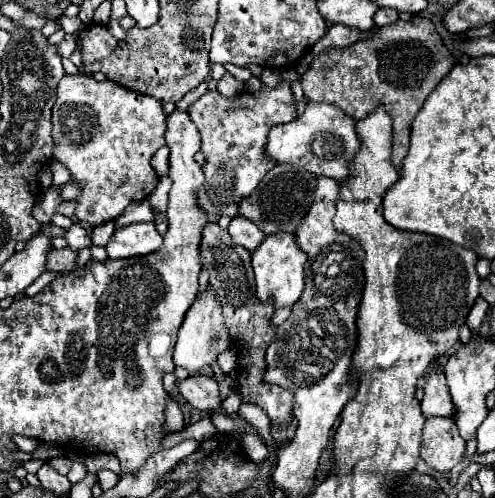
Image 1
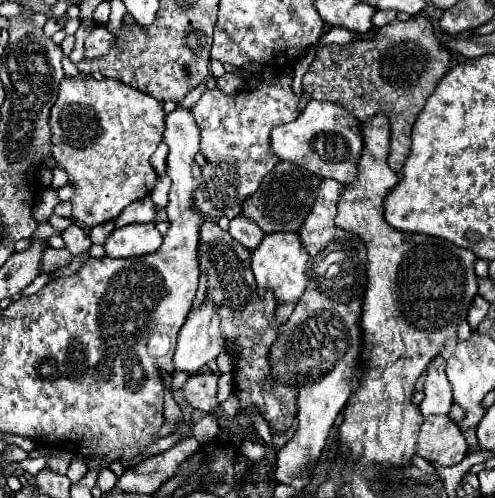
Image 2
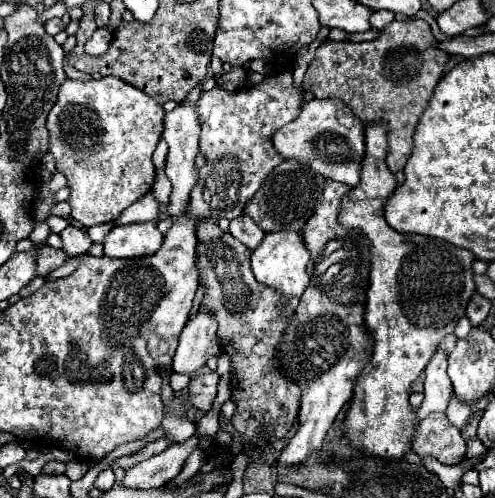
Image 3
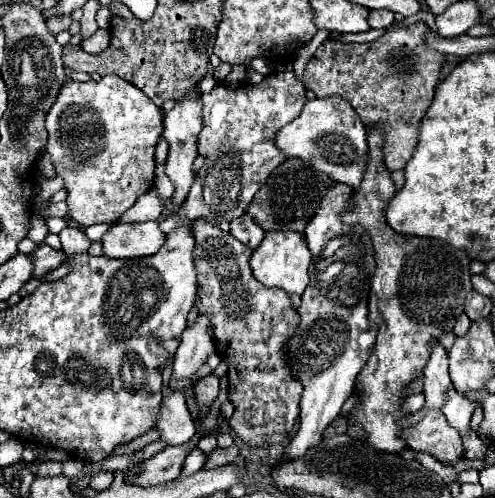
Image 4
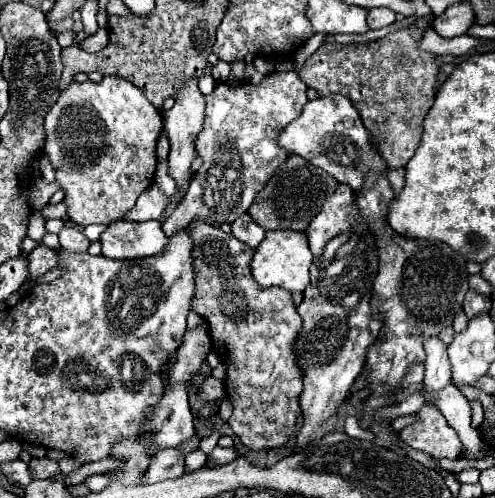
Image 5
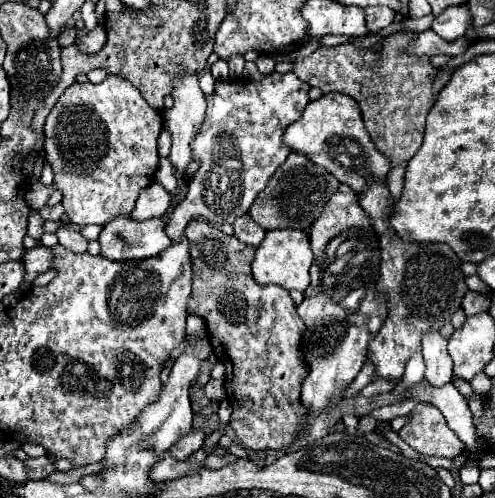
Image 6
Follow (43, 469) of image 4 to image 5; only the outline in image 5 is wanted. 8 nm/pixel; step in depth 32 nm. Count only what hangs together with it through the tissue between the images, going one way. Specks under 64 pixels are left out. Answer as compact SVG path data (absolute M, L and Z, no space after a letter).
M32 458L28 462L30 474L32 478L52 478L54 474L58 474L58 462L50 460L50 458Z

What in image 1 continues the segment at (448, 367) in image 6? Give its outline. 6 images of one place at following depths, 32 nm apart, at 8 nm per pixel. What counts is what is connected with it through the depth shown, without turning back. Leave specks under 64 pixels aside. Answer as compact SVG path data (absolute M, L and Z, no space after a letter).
M442 364L432 366L430 374L426 376L424 384L424 400L422 400L422 414L424 416L452 416L454 404L448 392L446 376L440 370Z

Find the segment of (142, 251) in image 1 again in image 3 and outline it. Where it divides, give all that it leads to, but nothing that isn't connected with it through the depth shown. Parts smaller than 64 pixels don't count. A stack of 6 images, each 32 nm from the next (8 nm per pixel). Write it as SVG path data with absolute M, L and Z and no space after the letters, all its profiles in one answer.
M156 222L114 226L104 238L104 256L108 258L136 258L150 256L162 246L164 236Z

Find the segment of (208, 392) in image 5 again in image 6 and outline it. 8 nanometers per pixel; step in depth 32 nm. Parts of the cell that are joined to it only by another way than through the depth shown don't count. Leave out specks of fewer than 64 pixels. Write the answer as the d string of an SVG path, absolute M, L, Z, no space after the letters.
M210 378L210 382L206 384L206 396L208 396L210 400L218 400L218 402L226 400L224 380L214 380L214 378Z

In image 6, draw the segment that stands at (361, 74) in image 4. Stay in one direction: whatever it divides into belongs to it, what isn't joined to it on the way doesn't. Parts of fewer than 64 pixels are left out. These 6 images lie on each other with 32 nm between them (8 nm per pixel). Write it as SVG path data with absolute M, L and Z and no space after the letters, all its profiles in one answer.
M408 32L392 34L384 44L366 50L354 48L352 44L334 48L320 46L308 58L296 60L292 70L302 82L320 88L324 94L342 92L356 98L372 142L392 160L392 166L408 162L422 146L426 116L434 104L432 76L436 68L428 56L418 58L406 52L410 40L412 34Z

